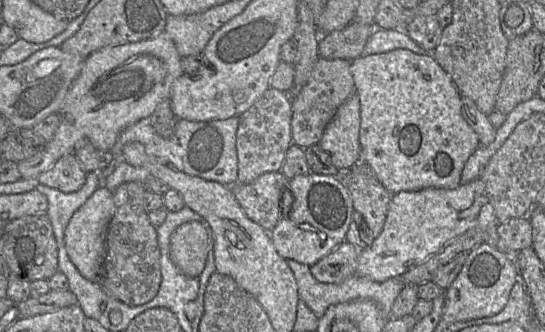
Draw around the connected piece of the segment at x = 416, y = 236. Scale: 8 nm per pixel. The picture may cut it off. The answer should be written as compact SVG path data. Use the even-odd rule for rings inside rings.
M476 178L454 189L428 187L392 194L385 223L371 245L360 250L356 275L375 282L400 277L438 253L447 243L470 229L480 229L483 241L498 248L498 221L485 184Z

